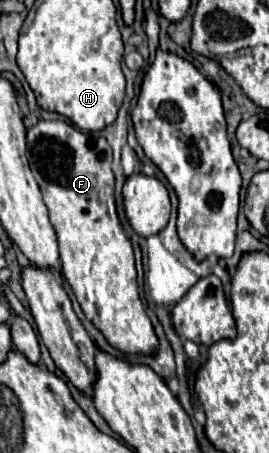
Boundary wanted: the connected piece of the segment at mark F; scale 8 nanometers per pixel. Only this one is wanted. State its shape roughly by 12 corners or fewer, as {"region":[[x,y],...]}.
{"region":[[39,120],[27,154],[63,276],[121,354],[153,356],[111,146]]}

